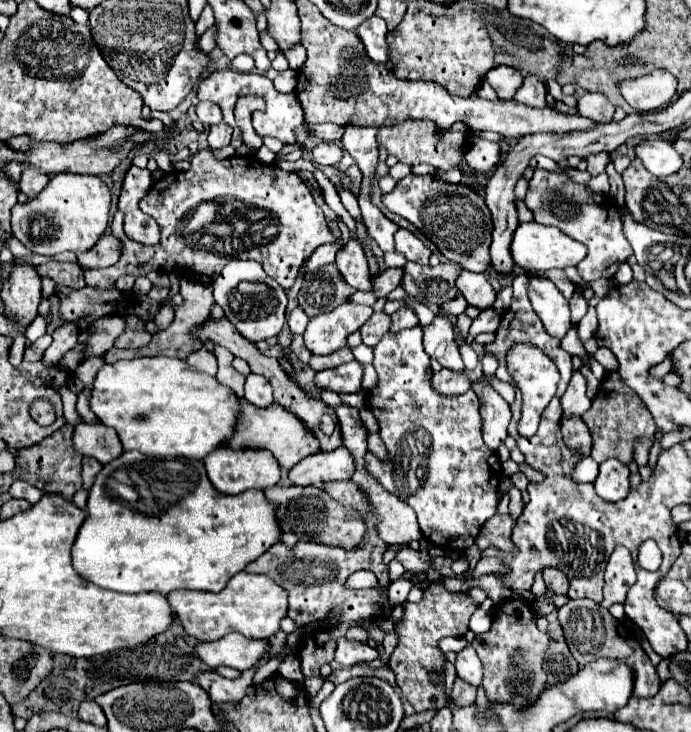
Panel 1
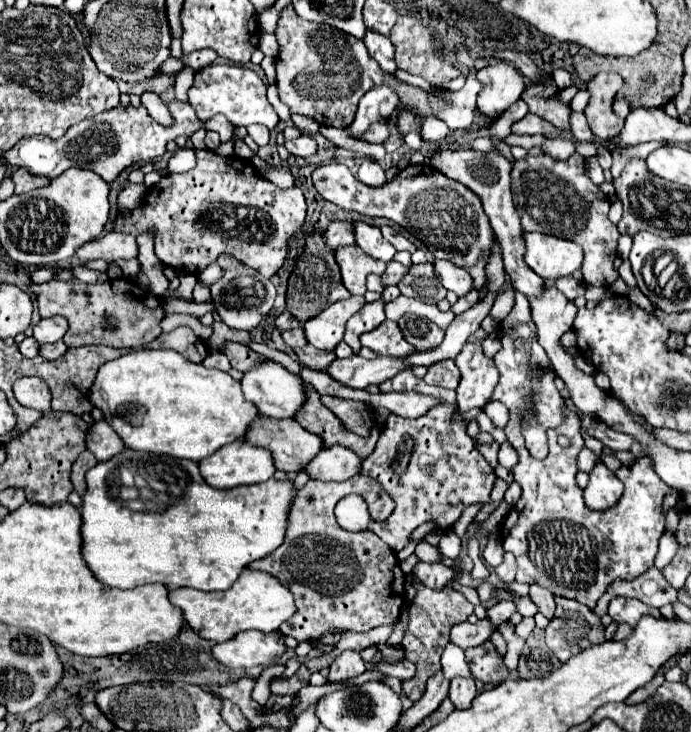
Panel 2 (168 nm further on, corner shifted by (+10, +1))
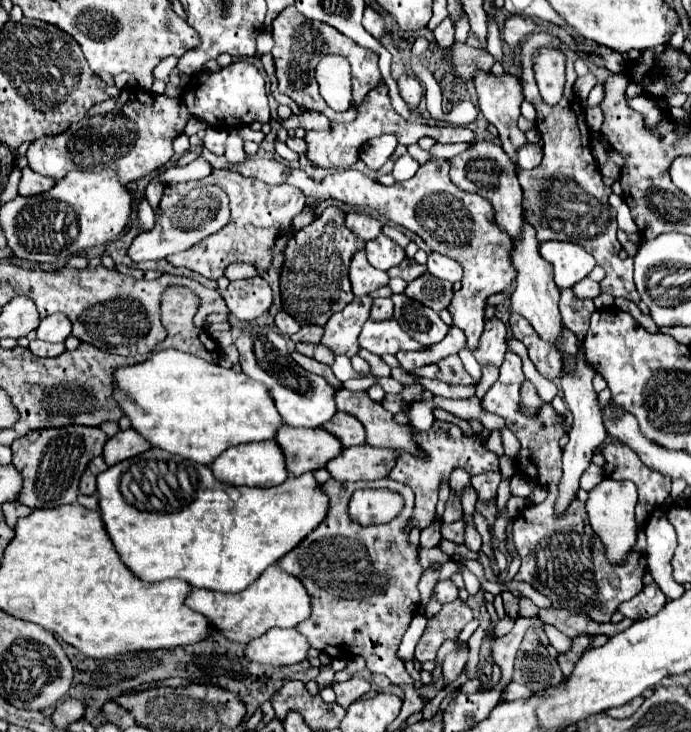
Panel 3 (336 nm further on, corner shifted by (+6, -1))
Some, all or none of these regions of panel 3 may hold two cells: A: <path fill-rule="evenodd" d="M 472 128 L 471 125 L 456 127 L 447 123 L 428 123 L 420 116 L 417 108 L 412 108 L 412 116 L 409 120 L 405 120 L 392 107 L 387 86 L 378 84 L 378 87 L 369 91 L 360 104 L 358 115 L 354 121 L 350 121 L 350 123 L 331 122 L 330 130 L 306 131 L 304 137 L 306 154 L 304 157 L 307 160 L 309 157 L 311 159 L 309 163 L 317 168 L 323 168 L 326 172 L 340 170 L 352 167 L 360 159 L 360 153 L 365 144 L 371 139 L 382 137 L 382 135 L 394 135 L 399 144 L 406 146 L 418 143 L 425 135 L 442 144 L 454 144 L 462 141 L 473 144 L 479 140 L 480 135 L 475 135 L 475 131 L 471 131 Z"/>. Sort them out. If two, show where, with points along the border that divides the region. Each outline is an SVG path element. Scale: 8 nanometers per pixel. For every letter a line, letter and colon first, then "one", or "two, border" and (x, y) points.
A: one

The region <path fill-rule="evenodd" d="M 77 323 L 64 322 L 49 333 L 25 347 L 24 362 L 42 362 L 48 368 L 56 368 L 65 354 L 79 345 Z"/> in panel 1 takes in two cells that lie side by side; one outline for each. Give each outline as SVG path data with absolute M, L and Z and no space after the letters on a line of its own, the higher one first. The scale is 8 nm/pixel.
M65 321L63 325L53 328L51 333L52 344L45 350L41 362L48 368L56 368L65 354L79 345L77 336L80 330L77 323Z
M50 331L49 333L39 337L36 342L29 344L27 348L25 347L25 353L23 357L24 362L40 362L43 359L45 350L47 350L51 344L52 333Z

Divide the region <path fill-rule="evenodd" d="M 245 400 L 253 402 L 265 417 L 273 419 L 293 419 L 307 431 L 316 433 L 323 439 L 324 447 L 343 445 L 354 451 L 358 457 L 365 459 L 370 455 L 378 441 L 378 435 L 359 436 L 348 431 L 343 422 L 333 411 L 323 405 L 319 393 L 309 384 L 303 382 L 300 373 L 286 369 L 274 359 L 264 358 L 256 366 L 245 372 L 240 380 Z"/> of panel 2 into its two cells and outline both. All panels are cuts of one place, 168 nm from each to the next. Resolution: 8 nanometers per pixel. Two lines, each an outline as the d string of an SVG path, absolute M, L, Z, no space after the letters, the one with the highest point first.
M264 358L256 366L245 372L240 380L245 400L253 402L265 417L273 419L293 419L306 403L306 384L300 373L286 369L274 359Z
M306 384L306 403L294 418L304 429L321 436L324 447L343 445L361 459L370 455L378 441L377 434L359 436L348 431L341 419L323 405L319 393L309 384Z

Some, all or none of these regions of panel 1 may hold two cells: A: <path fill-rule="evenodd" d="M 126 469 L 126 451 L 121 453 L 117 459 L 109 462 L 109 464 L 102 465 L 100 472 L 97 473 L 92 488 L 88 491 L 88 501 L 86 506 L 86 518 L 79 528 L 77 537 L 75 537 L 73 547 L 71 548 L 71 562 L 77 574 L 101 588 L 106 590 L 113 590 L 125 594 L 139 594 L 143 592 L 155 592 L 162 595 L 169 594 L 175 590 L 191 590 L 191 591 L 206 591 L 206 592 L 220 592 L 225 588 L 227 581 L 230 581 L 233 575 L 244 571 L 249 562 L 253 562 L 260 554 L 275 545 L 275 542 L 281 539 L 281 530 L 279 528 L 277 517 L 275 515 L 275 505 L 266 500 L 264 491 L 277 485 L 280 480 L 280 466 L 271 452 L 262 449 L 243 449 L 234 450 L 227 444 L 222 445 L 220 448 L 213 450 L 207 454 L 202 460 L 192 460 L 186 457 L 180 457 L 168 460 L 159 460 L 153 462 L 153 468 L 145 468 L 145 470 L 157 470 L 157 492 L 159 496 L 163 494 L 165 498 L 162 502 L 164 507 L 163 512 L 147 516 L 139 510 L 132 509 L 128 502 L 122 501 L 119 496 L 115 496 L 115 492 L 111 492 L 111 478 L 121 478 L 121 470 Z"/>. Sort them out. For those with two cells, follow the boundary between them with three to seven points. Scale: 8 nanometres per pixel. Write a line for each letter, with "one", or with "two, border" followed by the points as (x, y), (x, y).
A: two, border (202, 460), (208, 480), (221, 493), (238, 494), (246, 489), (263, 491)

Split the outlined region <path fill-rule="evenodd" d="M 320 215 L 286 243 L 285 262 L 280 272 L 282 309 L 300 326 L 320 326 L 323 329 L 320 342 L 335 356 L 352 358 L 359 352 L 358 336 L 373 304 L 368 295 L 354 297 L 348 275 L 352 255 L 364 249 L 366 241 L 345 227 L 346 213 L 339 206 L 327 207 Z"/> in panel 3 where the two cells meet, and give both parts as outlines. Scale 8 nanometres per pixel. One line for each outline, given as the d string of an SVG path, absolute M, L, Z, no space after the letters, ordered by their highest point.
M339 206L327 207L320 217L314 219L310 225L306 225L295 232L295 236L286 243L285 262L280 272L280 295L283 299L283 310L296 319L302 325L318 325L321 328L327 324L329 318L338 311L343 310L354 298L352 285L348 275L352 255L359 249L364 249L365 240L357 238L344 225L346 213Z
M370 296L354 297L343 310L335 313L322 327L320 342L335 356L354 357L359 352L358 336L363 324L368 320L373 300Z

